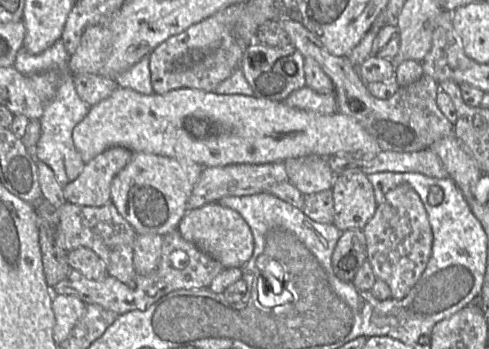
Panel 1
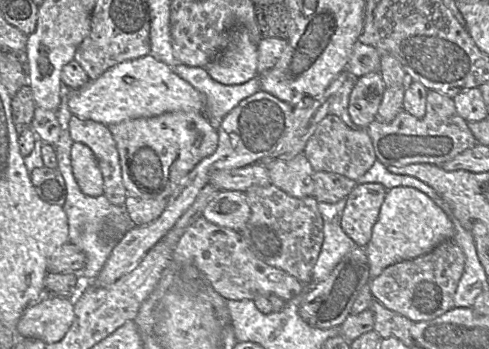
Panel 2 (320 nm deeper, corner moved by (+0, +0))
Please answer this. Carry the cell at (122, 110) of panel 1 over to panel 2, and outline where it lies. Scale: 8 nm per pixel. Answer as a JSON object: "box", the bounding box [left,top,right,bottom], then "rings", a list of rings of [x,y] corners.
{"box":[68,55,205,126],"rings":[[[146,55],[123,61],[104,72],[85,86],[70,91],[68,106],[71,113],[81,119],[89,119],[107,126],[120,122],[159,116],[167,112],[202,112],[205,98],[187,81],[178,76],[174,69]]]}

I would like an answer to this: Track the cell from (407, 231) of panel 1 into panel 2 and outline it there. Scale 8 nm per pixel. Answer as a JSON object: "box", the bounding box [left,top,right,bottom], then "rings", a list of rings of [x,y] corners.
{"box":[370,240,465,321],"rings":[[[452,240],[440,243],[430,252],[385,268],[370,281],[373,299],[385,308],[412,321],[433,320],[453,308],[453,296],[465,267],[465,255]]]}

